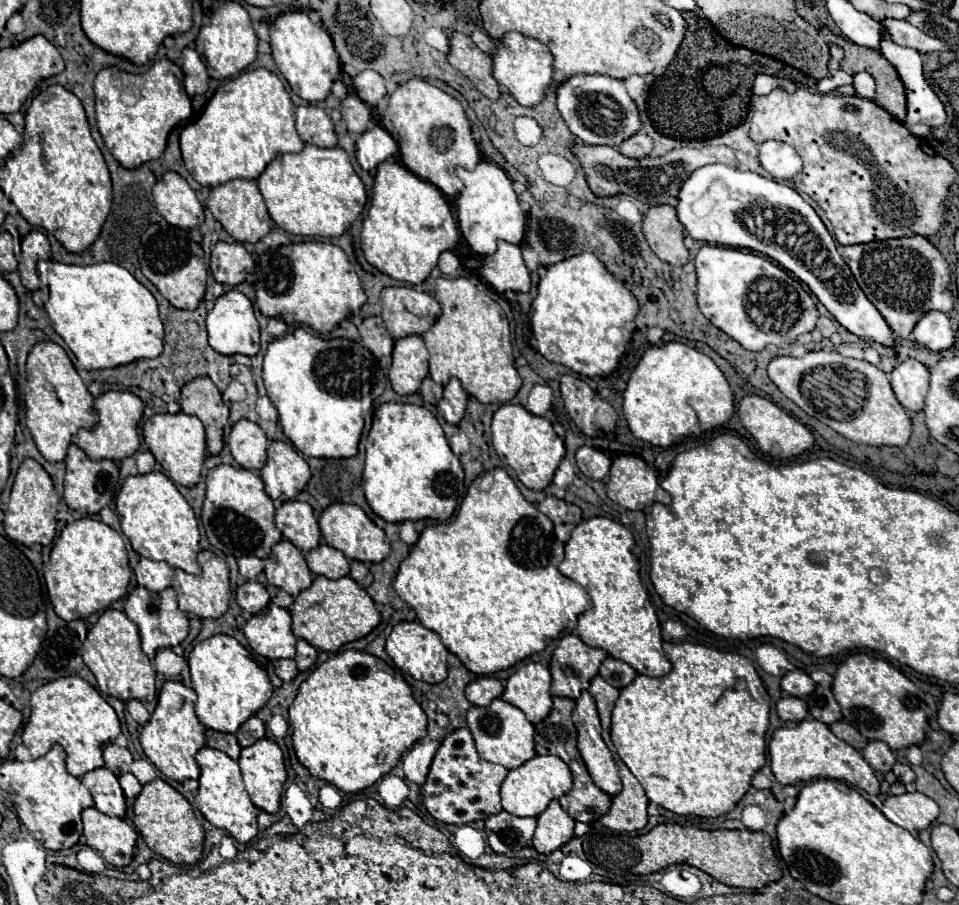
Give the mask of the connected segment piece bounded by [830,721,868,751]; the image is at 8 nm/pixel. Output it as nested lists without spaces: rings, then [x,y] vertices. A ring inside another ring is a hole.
[[[836,721],[836,723],[832,723],[832,725],[830,725],[830,731],[832,731],[836,737],[840,737],[842,741],[846,741],[848,745],[852,745],[854,749],[858,749],[858,751],[862,751],[864,745],[868,745],[868,741],[866,741],[852,725],[848,725],[846,721]]]

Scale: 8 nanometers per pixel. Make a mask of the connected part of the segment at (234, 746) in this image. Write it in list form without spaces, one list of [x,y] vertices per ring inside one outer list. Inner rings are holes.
[[[206,729],[206,745],[212,747],[212,749],[218,749],[218,751],[224,751],[234,761],[240,757],[240,745],[238,745],[236,737],[230,735],[230,733]]]

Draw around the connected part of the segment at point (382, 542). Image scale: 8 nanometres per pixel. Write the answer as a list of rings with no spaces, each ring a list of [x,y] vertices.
[[[346,503],[330,505],[320,515],[318,525],[320,525],[322,537],[326,539],[326,543],[334,549],[340,549],[350,559],[364,561],[364,563],[380,563],[390,553],[390,545],[386,541],[384,531],[380,527],[376,527],[358,505],[346,505]]]

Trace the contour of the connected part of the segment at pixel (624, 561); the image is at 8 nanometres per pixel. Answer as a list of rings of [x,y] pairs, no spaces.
[[[594,517],[582,521],[566,543],[566,557],[560,563],[560,573],[580,583],[594,603],[592,609],[578,617],[578,637],[588,647],[604,649],[614,659],[628,663],[640,675],[662,677],[672,665],[664,655],[661,624],[647,589],[640,583],[632,545],[632,533],[612,519]]]

